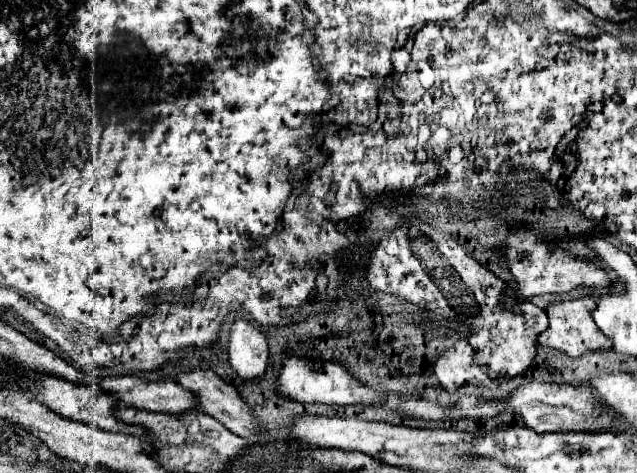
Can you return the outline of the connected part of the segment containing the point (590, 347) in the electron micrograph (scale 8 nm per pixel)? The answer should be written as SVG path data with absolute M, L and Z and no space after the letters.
M591 297L549 305L549 309L547 309L549 329L539 335L539 345L549 345L557 351L567 353L569 357L581 357L581 355L593 353L593 351L611 351L613 349L611 339L601 333L601 329L595 325L595 321L591 317L591 311L595 311L595 309L597 309L597 303Z

